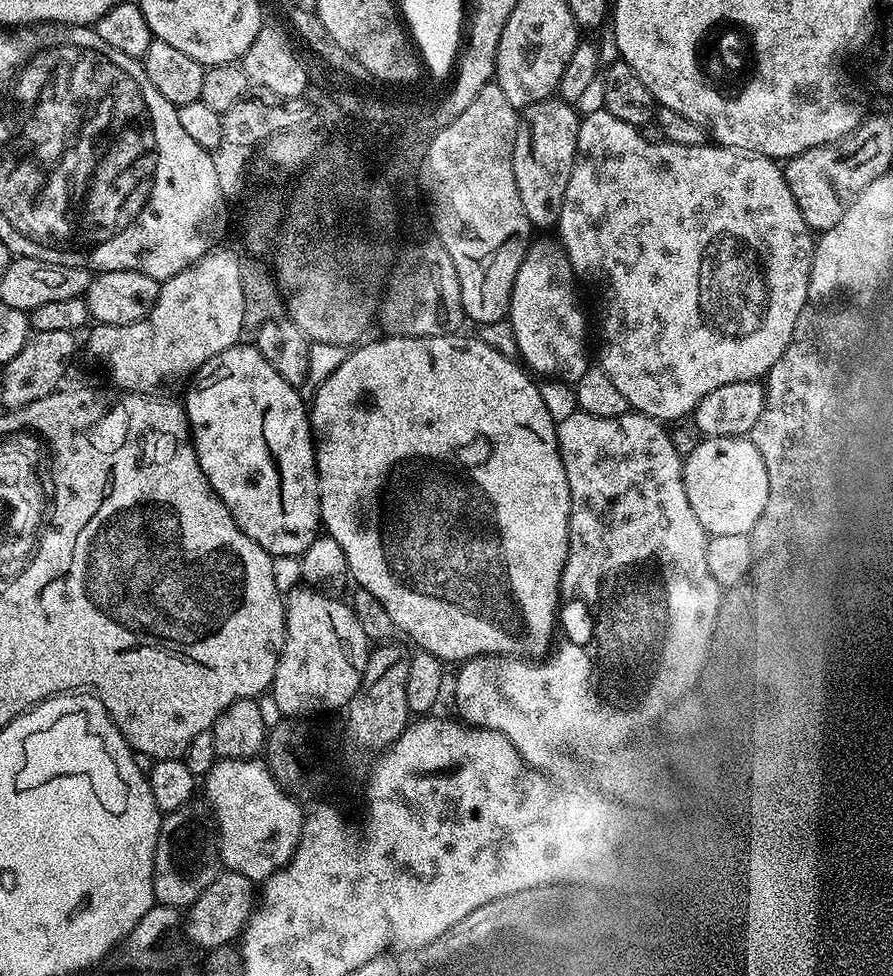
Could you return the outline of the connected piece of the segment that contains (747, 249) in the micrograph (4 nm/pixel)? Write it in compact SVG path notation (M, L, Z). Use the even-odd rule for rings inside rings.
M603 110L588 112L579 117L576 126L576 145L574 146L574 162L570 170L570 182L566 186L566 206L562 206L558 243L564 247L566 258L576 275L577 285L594 317L594 336L598 341L598 356L602 366L618 382L622 394L630 398L633 409L648 418L656 416L676 416L687 413L688 408L700 394L706 390L714 390L714 386L727 384L755 385L760 375L782 354L786 342L796 330L796 325L802 316L802 286L806 278L806 262L810 247L810 232L806 222L798 210L798 202L794 202L794 194L790 194L790 182L787 171L773 160L763 160L760 156L745 154L735 148L724 148L720 144L701 142L698 144L683 144L664 140L659 143L646 142L642 138L639 127L627 124L614 114L606 114ZM662 298L678 298L690 306L692 312L692 334L710 336L710 368L704 372L676 372L666 370L662 358L654 358L654 354L646 354L646 316Z

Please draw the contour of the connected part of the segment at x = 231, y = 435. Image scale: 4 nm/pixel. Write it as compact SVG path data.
M237 338L226 346L226 350L222 350L222 354L214 354L214 358L210 358L210 362L206 362L206 366L202 366L202 370L198 370L196 381L192 383L186 397L186 407L198 454L202 458L209 478L216 484L216 489L222 494L222 498L226 498L226 506L230 506L230 514L234 514L234 522L238 522L238 526L242 530L246 530L246 534L250 534L250 538L262 542L262 546L266 546L266 550L273 558L280 558L280 556L303 557L305 550L314 542L314 538L320 535L324 524L324 499L320 485L320 455L316 449L316 421L309 405L300 396L299 391L294 386L290 386L290 382L286 382L286 378L282 378L282 374L278 374L278 366L274 366L274 362L265 351L263 343L256 341L255 344L252 340Z

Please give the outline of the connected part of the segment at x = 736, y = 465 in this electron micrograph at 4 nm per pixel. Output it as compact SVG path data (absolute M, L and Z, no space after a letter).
M747 435L701 436L693 439L693 444L685 452L679 453L680 481L683 497L692 516L701 529L721 532L744 532L754 522L766 494L766 470L762 470L762 458L758 450L748 440Z

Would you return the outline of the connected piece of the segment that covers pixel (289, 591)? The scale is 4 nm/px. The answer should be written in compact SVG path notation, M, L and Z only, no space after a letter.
M296 574L283 581L280 594L280 645L272 673L266 685L266 694L285 720L306 718L318 714L318 710L340 708L352 692L352 687L362 675L366 629L358 622L351 603L347 599L322 594L322 590L306 586L303 575Z

